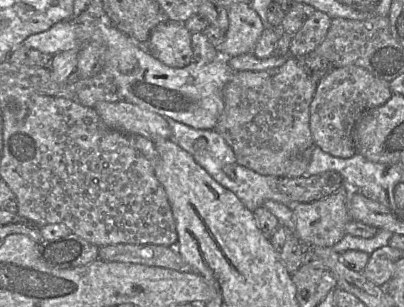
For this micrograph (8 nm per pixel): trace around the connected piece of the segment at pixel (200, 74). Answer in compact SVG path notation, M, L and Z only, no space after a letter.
M106 19L95 23L74 24L69 20L54 24L50 29L27 37L23 45L37 49L43 53L56 55L76 47L82 47L92 40L102 40L106 45L105 64L103 71L112 75L122 100L139 107L181 122L194 129L214 129L219 116L224 109L223 89L236 73L229 66L228 58L219 56L210 63L192 61L184 68L172 68L164 65L153 57L145 48L145 44L138 44L128 35L118 30Z

